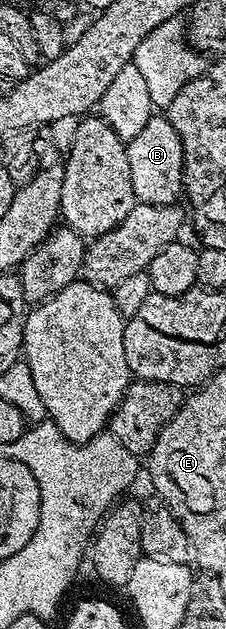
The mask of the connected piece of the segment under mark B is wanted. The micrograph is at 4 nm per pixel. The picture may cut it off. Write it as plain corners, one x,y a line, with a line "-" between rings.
153,116
147,127
128,142
127,148
138,202
143,205
178,204
185,193
185,147
168,116

